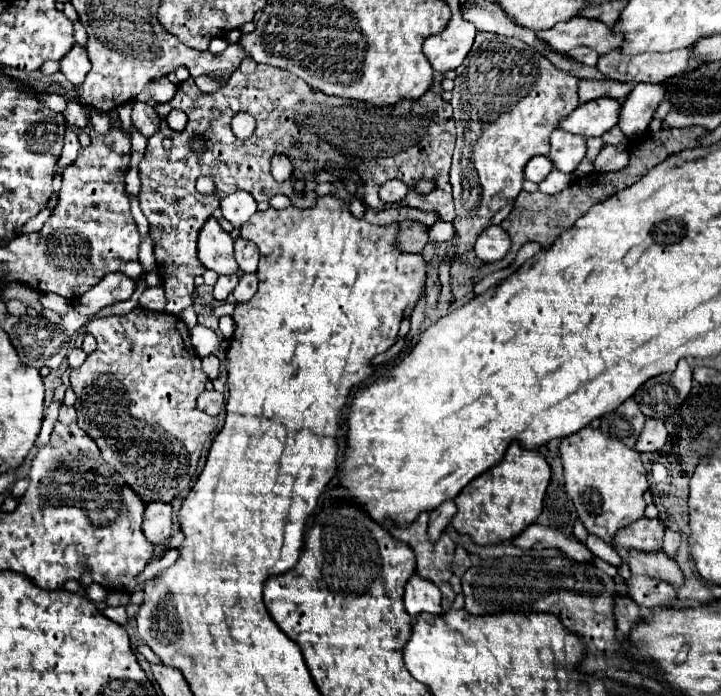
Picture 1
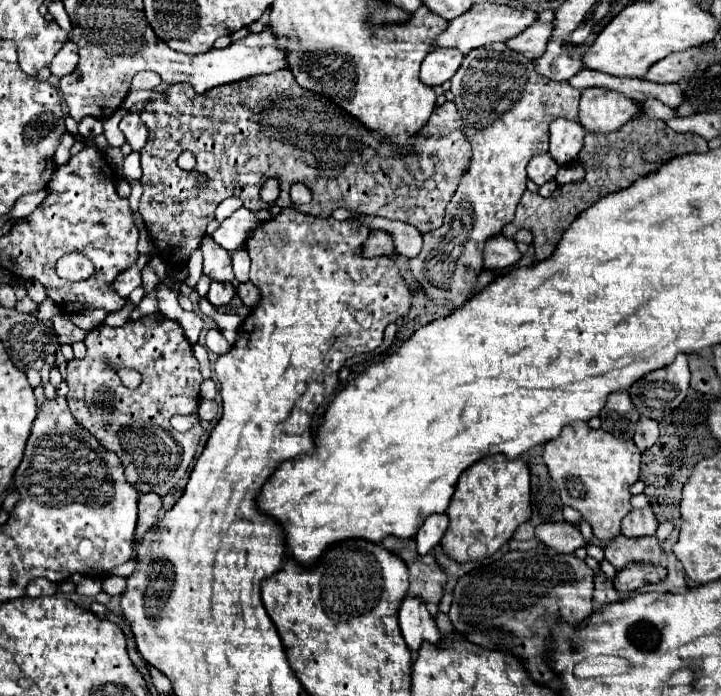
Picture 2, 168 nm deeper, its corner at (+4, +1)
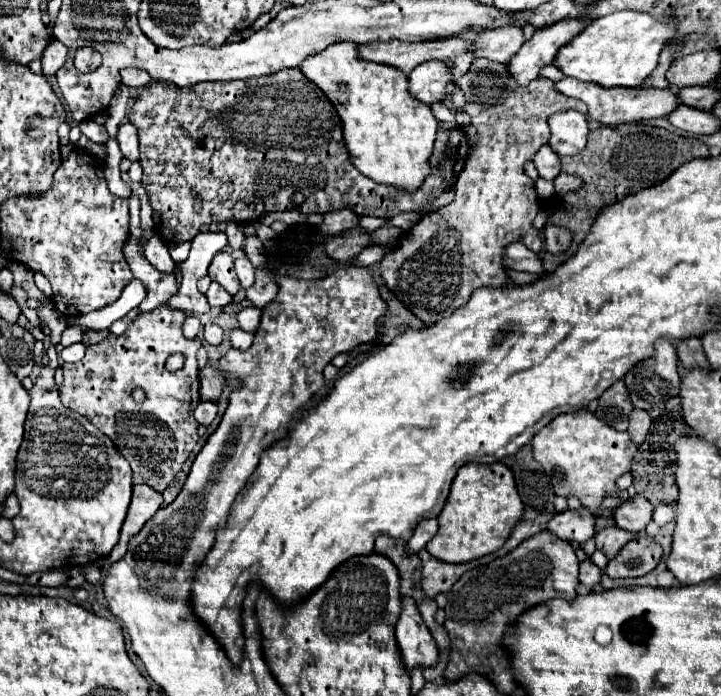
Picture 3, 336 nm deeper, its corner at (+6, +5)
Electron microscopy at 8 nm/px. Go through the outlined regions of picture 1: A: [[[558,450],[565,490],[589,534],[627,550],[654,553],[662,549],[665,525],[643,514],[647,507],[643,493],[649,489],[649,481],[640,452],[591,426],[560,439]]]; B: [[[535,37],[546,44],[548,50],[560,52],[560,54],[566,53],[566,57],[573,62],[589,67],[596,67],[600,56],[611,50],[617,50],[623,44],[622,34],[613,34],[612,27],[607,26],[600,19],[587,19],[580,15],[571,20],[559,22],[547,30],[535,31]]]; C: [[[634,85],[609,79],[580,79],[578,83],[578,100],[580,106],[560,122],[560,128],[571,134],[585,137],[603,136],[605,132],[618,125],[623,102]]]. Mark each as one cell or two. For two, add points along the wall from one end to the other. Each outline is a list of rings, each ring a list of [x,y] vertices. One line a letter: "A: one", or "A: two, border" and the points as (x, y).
A: two, border (644, 517), (639, 517), (622, 527), (614, 535), (611, 540), (612, 542)
B: two, border (566, 53), (571, 48), (586, 46), (594, 49), (600, 55)
C: two, border (622, 102), (613, 97), (601, 96), (580, 104)

